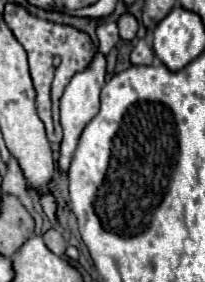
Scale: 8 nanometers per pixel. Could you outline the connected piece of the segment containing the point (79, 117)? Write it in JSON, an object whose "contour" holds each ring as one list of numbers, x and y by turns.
{"contour":[[97,53,95,59,91,61,91,65,83,71,83,73,77,73,69,85,65,87,65,93,61,97,61,127,63,127,63,141,61,141,61,151,59,151,59,169,67,173,69,169,69,163,71,163,71,157,75,153,75,147,77,147,77,141,79,141,79,135,81,131,85,129,85,125,97,115,99,111,99,93,101,93,101,87,105,83,105,55]]}

